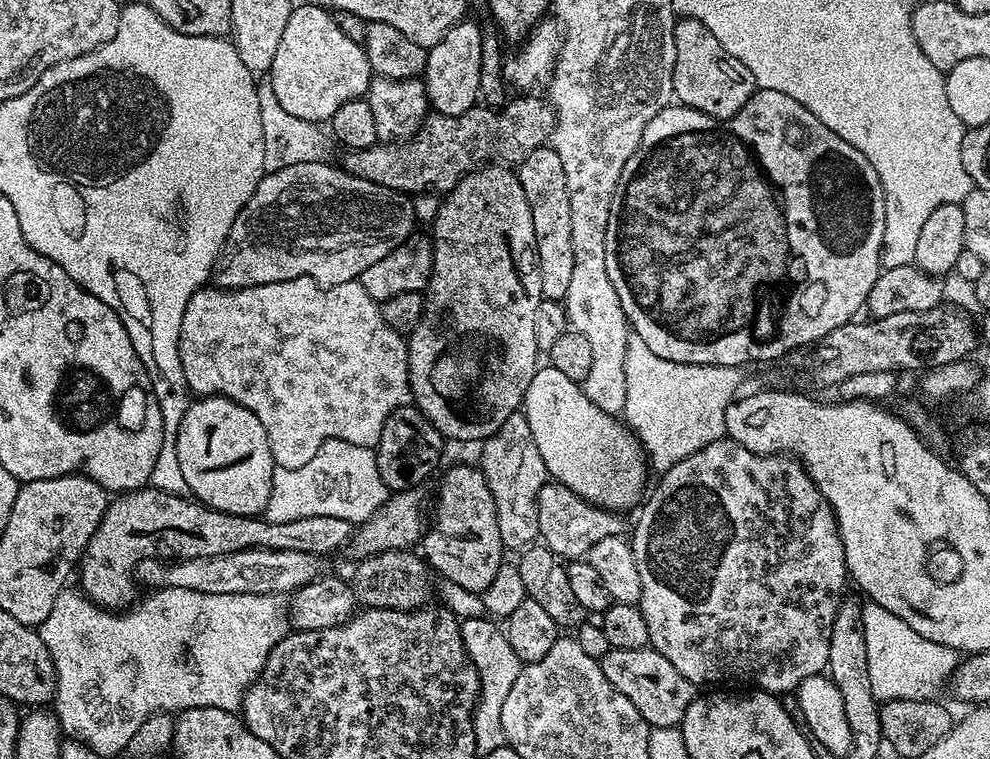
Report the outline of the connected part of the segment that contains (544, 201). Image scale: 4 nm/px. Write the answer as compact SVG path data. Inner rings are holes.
M551 146L539 148L518 165L518 175L534 218L534 230L530 236L536 239L536 260L540 263L539 295L543 299L545 296L548 300L563 301L574 274L574 241L570 235L570 190L566 190L562 158L558 158Z

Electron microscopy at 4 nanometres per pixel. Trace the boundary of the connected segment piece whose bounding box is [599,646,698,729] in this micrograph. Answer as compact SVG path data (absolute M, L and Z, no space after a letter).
M609 648L605 656L599 657L602 674L606 674L606 682L618 690L618 694L626 694L630 702L642 718L646 718L648 727L675 728L684 721L686 710L690 702L696 699L698 692L691 682L682 678L662 654L658 654L655 648L639 648L638 650L618 650Z

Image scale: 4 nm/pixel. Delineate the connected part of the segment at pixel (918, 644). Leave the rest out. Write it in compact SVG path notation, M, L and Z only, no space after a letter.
M871 602L863 605L860 621L864 627L862 651L868 655L870 691L877 701L930 700L943 684L945 687L951 681L958 663L955 648L922 638L922 634L906 626L898 614L890 614L890 610Z

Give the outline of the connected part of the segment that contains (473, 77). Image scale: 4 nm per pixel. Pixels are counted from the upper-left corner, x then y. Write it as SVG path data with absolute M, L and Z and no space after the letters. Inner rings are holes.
M465 18L459 24L453 26L451 30L438 41L433 47L428 49L428 61L422 73L424 88L428 91L428 103L433 109L447 116L457 116L466 114L466 110L477 107L476 95L480 92L482 77L480 67L482 66L482 34L479 23L475 19Z

